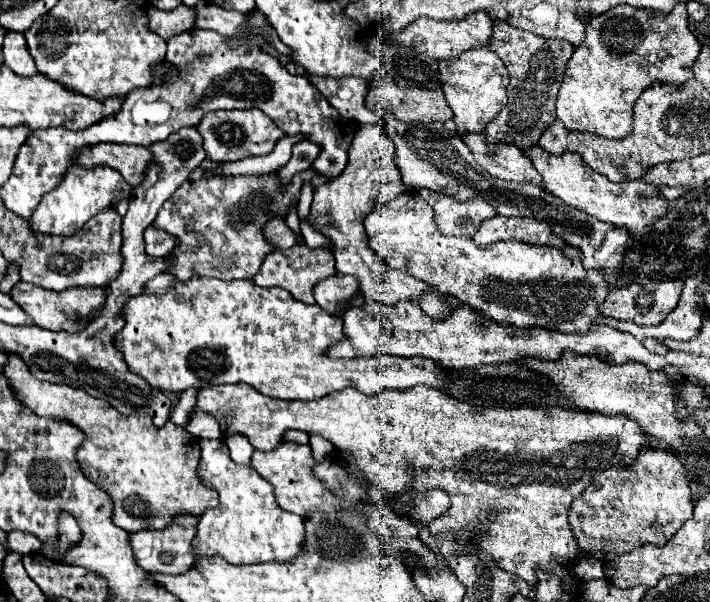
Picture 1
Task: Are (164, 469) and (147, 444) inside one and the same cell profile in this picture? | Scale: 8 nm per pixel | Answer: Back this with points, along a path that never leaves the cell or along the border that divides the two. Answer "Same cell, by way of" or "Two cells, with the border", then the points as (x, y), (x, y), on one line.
Same cell, by way of (156, 456)

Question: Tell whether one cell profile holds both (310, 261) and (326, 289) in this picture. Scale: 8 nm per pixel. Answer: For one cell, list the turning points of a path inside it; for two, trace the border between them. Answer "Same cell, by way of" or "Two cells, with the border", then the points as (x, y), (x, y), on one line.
Two cells, with the border (316, 303), (313, 294), (314, 285), (317, 284), (318, 281), (336, 275)

